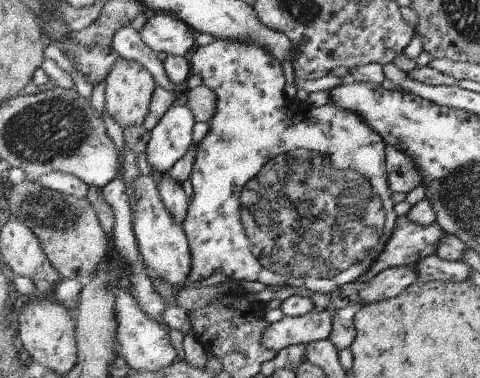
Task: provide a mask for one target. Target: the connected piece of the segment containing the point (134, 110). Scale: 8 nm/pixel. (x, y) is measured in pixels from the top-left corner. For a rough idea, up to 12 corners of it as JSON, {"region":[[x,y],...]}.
{"region":[[121,57],[105,107],[124,129],[144,125],[158,87],[144,64]]}

